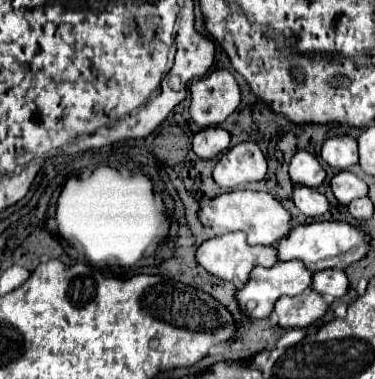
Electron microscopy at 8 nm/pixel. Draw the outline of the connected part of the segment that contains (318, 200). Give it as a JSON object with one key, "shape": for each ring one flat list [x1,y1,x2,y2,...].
{"shape":[[305,186,293,190,293,202,305,216,323,216,329,212,329,200,325,194]]}

